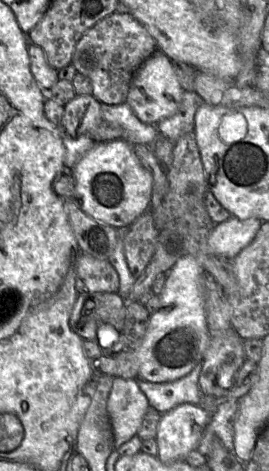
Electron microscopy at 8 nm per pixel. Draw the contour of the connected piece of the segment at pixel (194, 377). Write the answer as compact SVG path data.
M202 363L190 373L172 382L153 383L137 378L137 383L146 395L149 406L161 414L167 413L183 403L201 405L203 394L199 386Z

